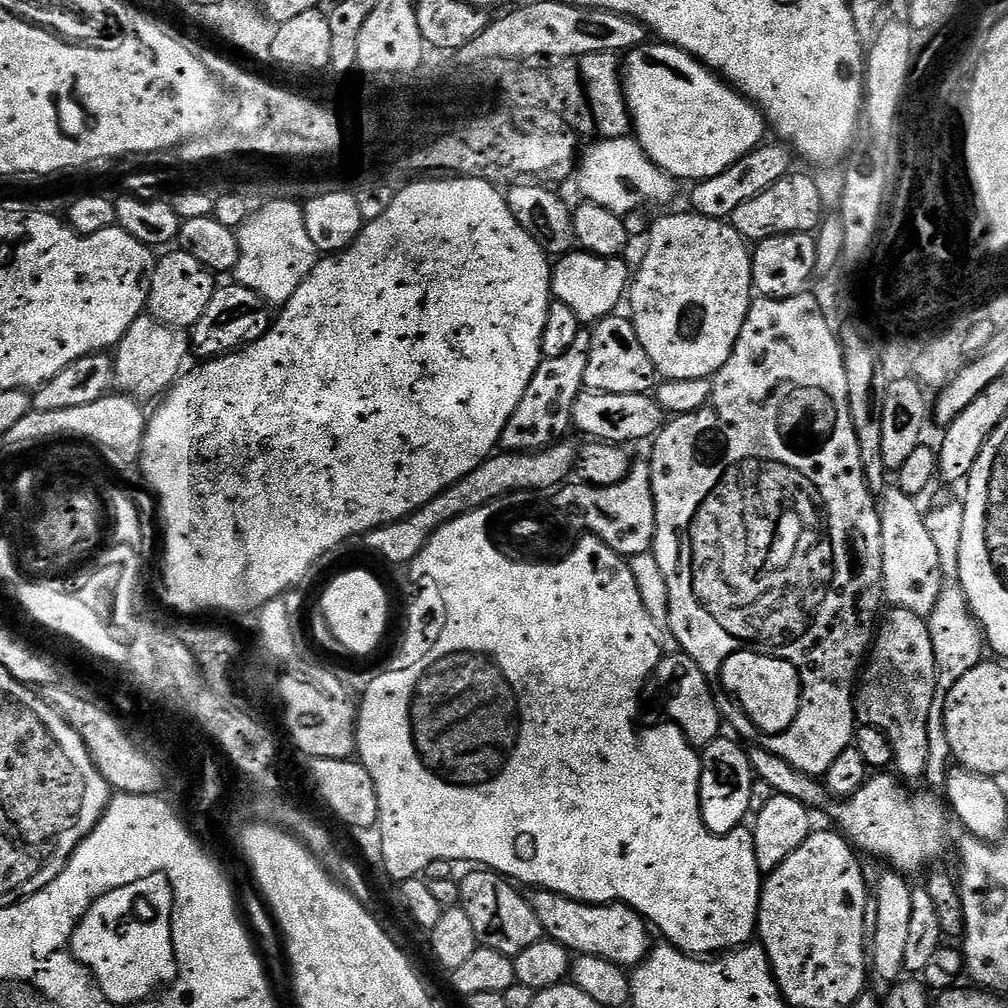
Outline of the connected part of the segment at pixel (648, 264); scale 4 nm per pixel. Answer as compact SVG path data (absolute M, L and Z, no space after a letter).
M691 210L676 212L673 216L664 216L661 220L653 219L646 233L648 245L644 248L644 257L640 260L640 269L635 269L630 280L630 300L632 296L632 312L630 319L634 330L638 334L638 342L642 342L642 347L646 349L646 354L650 354L650 362L654 362L657 373L664 380L681 380L682 378L711 378L716 375L722 366L731 358L734 346L738 342L738 334L742 334L742 326L746 322L748 307L754 299L754 289L752 286L752 253L749 245L740 237L738 230L732 228L731 223L705 216L697 216Z

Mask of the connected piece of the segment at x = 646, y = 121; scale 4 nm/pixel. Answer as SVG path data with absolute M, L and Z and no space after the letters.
M645 42L633 48L623 57L622 75L634 138L677 181L714 178L765 139L764 113L712 69L672 44Z

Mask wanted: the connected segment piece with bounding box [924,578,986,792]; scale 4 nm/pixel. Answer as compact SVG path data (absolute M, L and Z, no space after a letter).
M948 578L943 581L941 592L927 621L928 629L931 632L931 642L934 645L936 684L934 703L930 706L929 721L927 723L927 746L929 747L929 753L927 754L927 766L924 771L924 782L931 791L942 792L947 789L948 773L950 771L950 763L952 760L952 751L950 750L949 739L946 737L945 728L946 698L948 697L950 690L952 690L957 684L959 678L962 678L962 675L969 673L974 666L983 661L984 656L982 656L982 654L983 652L986 652L986 640L979 623L974 619L971 613L971 608L968 605L968 599L965 598L959 579L956 578L952 578L952 580Z

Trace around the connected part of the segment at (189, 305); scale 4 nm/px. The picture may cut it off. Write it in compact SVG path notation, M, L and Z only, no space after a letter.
M183 250L168 252L155 261L152 269L152 285L148 291L147 311L159 324L167 324L170 328L190 330L202 318L202 310L210 306L210 298L218 287L213 273L198 262L190 253Z

